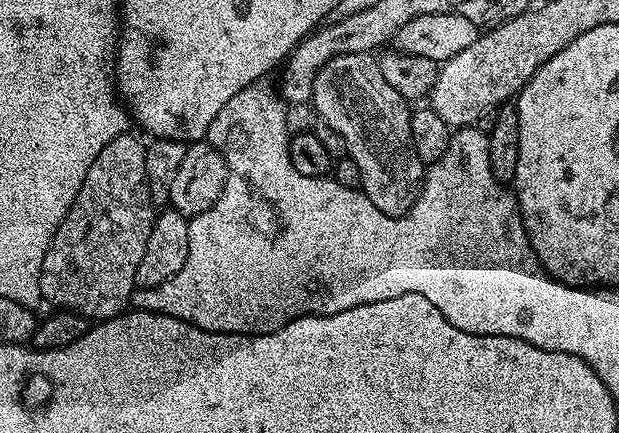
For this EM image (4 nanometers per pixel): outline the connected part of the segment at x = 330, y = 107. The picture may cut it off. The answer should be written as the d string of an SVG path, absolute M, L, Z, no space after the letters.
M347 53L327 61L327 65L323 65L313 82L311 107L317 110L316 118L320 122L331 125L331 129L335 129L335 133L339 133L343 141L347 141L348 158L353 159L355 165L359 165L360 190L364 191L371 205L388 215L406 215L421 196L427 165L413 148L409 124L410 104L402 95L395 93L391 85L387 85L377 59L369 53Z

